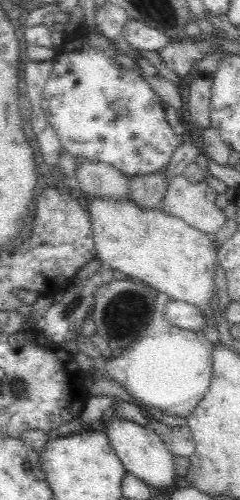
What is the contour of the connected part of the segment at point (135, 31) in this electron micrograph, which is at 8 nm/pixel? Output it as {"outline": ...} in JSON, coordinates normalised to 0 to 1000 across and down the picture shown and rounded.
{"outline":[[[533,36],[513,66],[525,86],[571,100],[663,104],[683,98],[683,92],[700,92],[717,84],[717,78],[700,78],[700,72],[675,68],[663,56],[633,56],[579,40],[550,40],[546,36]]]}

